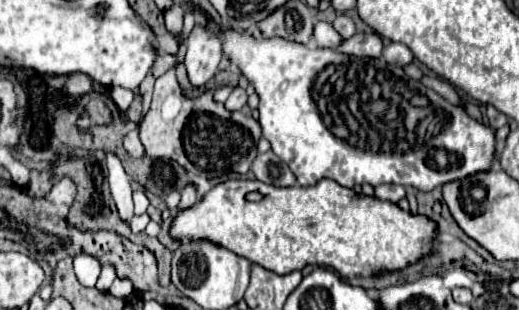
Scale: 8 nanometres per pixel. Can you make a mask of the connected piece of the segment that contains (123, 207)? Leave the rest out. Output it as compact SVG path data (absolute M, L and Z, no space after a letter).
M108 152L105 157L105 165L107 167L107 180L110 180L110 192L112 198L118 206L118 214L120 218L130 224L130 220L134 218L134 202L132 202L132 188L130 188L130 178L122 168L122 162L116 154Z

